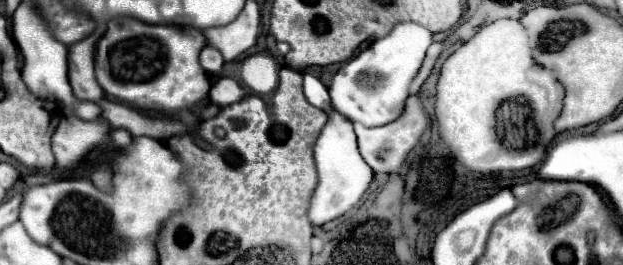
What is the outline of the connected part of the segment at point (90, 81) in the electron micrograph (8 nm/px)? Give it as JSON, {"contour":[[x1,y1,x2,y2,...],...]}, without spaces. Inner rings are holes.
{"contour":[[99,27,83,41,69,47,69,83,79,101,103,101,105,93,99,87,93,71,93,45,99,41]]}

